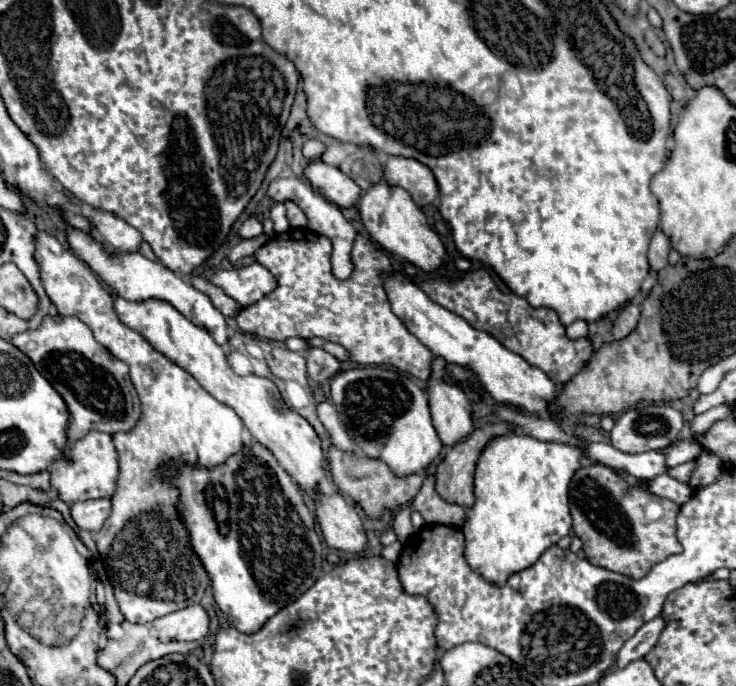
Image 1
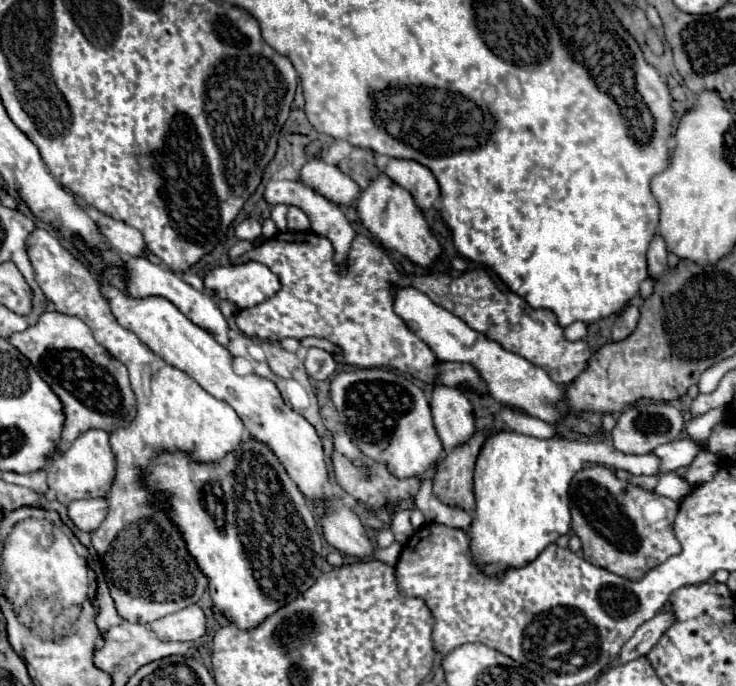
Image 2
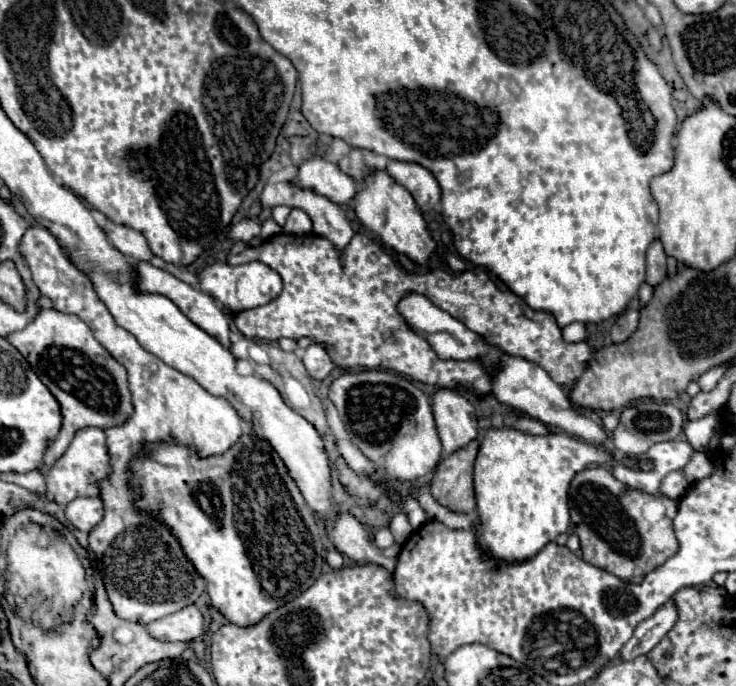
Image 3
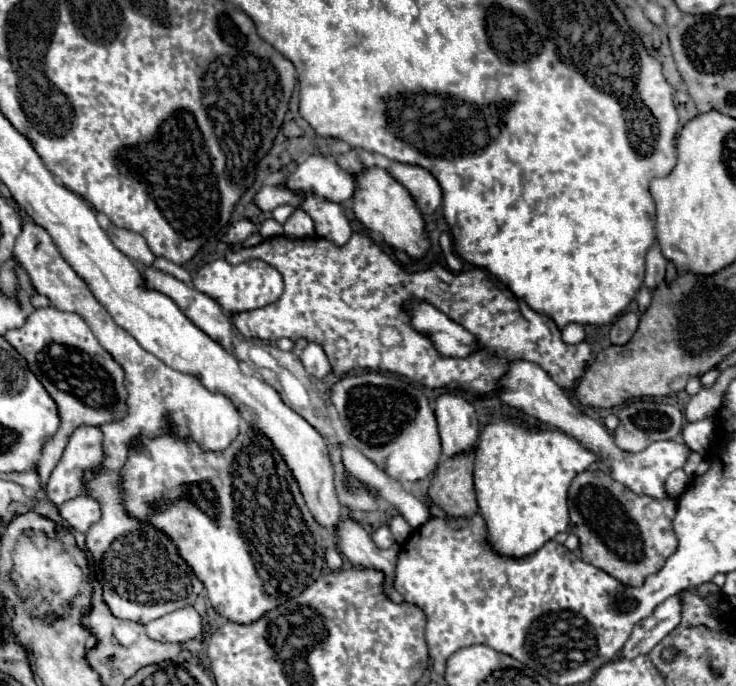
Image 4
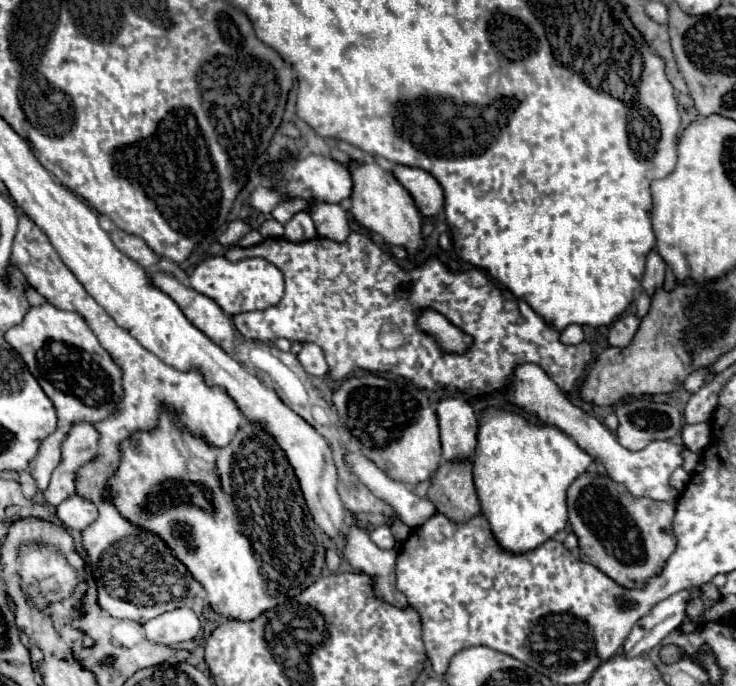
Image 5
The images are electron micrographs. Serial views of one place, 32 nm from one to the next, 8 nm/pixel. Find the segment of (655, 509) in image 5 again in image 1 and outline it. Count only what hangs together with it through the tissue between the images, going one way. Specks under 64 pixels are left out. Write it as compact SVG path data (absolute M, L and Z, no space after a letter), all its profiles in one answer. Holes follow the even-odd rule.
M598 462L576 470L570 482L572 530L584 544L586 560L630 578L644 578L654 564L682 552L676 538L678 512L674 502L622 482L612 468Z

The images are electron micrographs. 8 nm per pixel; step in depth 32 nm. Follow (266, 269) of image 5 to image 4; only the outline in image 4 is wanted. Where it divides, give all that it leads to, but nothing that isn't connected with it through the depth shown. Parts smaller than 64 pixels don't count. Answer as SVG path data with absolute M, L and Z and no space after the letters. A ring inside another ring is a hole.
M214 260L198 270L198 274L194 276L194 286L200 292L214 298L228 314L238 314L244 310L268 306L268 304L276 302L284 290L280 272L262 260L250 260L250 262L236 264L236 266L228 264L226 260Z

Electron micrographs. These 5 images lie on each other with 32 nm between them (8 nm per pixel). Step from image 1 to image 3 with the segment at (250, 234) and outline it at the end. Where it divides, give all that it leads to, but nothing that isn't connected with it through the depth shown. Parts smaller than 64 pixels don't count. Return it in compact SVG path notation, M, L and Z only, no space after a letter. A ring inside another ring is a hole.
M246 218L246 220L242 220L242 222L238 222L238 224L232 226L230 236L232 236L232 240L250 242L252 238L260 236L260 224L254 222L254 220L250 220L250 218Z

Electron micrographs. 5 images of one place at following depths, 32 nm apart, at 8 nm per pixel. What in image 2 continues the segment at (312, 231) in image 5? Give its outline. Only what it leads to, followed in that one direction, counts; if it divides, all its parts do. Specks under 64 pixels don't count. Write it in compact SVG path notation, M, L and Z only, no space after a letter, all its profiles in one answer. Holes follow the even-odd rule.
M288 206L288 230L308 230L308 228L310 228L308 216L296 206Z

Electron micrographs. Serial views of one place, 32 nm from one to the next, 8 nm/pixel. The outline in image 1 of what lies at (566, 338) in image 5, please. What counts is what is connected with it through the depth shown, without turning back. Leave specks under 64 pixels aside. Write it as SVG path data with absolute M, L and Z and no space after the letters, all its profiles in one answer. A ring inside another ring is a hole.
M576 320L568 326L568 332L566 332L570 338L582 338L588 334L588 324L584 320Z

